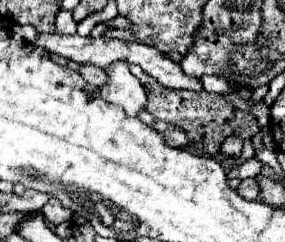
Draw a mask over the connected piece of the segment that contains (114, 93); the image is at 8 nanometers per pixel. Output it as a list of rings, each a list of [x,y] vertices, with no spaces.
[[[114,62],[106,68],[110,82],[100,86],[100,94],[106,102],[118,104],[128,116],[136,116],[146,106],[146,90],[128,70],[126,62]]]

